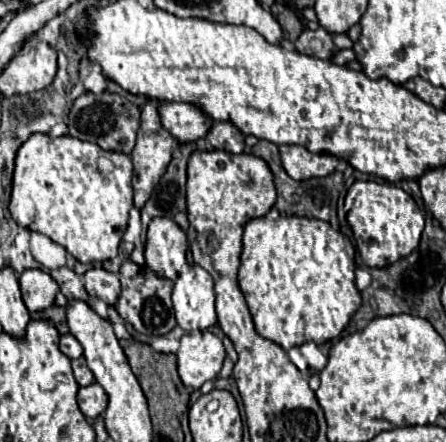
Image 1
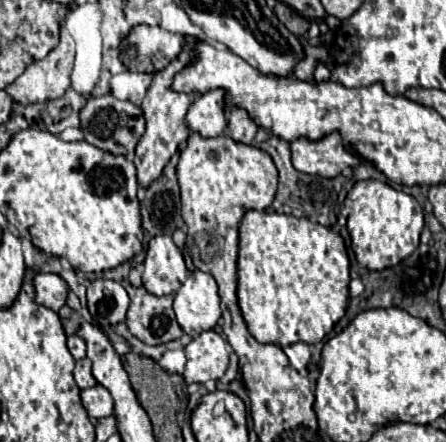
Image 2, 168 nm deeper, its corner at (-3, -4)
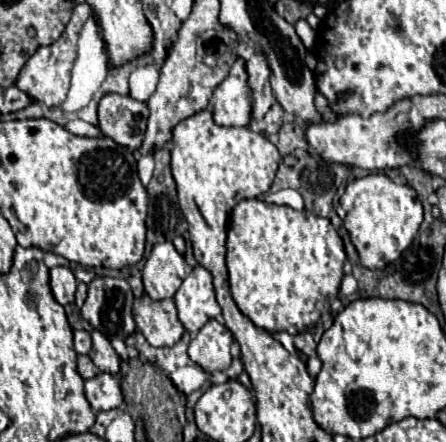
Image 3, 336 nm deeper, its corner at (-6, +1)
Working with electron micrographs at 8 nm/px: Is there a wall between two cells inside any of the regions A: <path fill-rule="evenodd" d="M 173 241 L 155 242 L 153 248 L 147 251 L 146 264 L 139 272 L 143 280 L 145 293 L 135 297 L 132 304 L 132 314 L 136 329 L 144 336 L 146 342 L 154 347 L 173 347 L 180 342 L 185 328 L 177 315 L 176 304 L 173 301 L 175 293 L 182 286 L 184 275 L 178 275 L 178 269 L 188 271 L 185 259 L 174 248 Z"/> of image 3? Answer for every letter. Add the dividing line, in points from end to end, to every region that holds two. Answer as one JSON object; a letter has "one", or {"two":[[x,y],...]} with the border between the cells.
{"A":{"two":[[145,293],[154,299],[172,298]]}}

